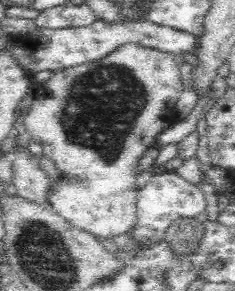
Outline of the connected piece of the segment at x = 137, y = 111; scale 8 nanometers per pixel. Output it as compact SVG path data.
M128 43L96 62L54 72L42 87L43 95L34 101L24 117L31 139L42 147L44 157L52 160L63 176L54 180L49 202L53 210L76 229L100 239L131 235L137 222L136 173L139 161L175 116L175 106L184 93L180 67L172 55Z

